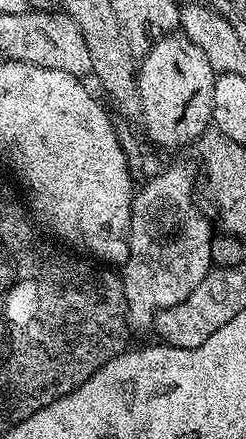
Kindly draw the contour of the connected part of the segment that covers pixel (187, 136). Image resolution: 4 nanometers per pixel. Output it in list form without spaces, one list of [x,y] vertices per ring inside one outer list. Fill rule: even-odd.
[[[164,35],[158,41],[154,41],[150,51],[137,65],[139,107],[141,118],[143,117],[143,129],[147,132],[148,139],[163,149],[179,149],[190,141],[198,142],[208,132],[206,129],[210,130],[213,125],[211,116],[216,76],[215,68],[211,66],[208,59],[205,59],[205,51],[201,51],[201,47],[197,47],[197,43],[193,43],[188,37]]]

